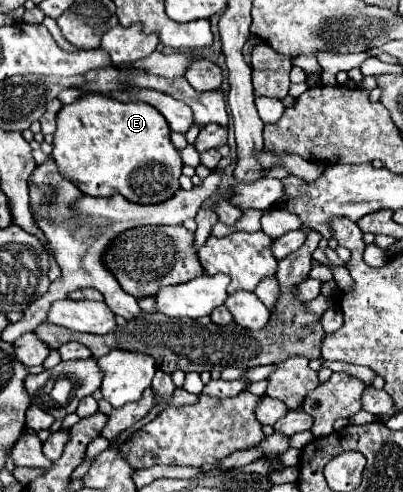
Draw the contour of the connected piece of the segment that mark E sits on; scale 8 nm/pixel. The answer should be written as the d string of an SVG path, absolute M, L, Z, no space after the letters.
M88 93L88 95L82 95L82 99L76 99L74 103L70 105L64 105L58 115L56 115L56 133L54 133L54 151L52 151L52 157L58 165L58 171L62 177L66 177L68 181L72 181L84 195L90 195L90 197L110 197L114 193L120 193L124 195L128 201L134 201L134 203L160 203L160 201L166 201L170 199L178 189L180 189L180 183L178 183L178 177L180 177L180 171L182 171L182 159L180 159L180 153L178 149L172 145L170 141L170 127L166 127L166 119L162 119L162 115L158 111L154 111L154 107L150 107L148 103L122 103L122 101L116 101L112 97L106 97L106 95L100 95L100 93Z

